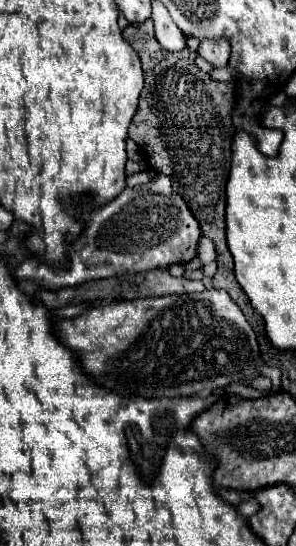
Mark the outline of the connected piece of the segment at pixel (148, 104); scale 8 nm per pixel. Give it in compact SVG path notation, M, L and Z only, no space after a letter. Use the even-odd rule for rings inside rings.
M152 23L136 27L126 27L122 31L124 39L138 53L144 69L144 91L140 95L138 111L130 125L130 137L142 147L146 161L158 173L166 173L176 183L178 193L190 205L194 217L198 219L202 233L216 243L218 271L212 279L216 289L224 289L242 309L246 319L256 331L256 337L264 335L262 317L252 309L246 293L238 285L232 273L232 255L226 247L226 181L232 161L232 133L234 125L230 121L230 111L234 105L234 85L220 83L208 77L194 65L198 53L164 53L164 49L154 39ZM230 271L230 275L228 275Z

